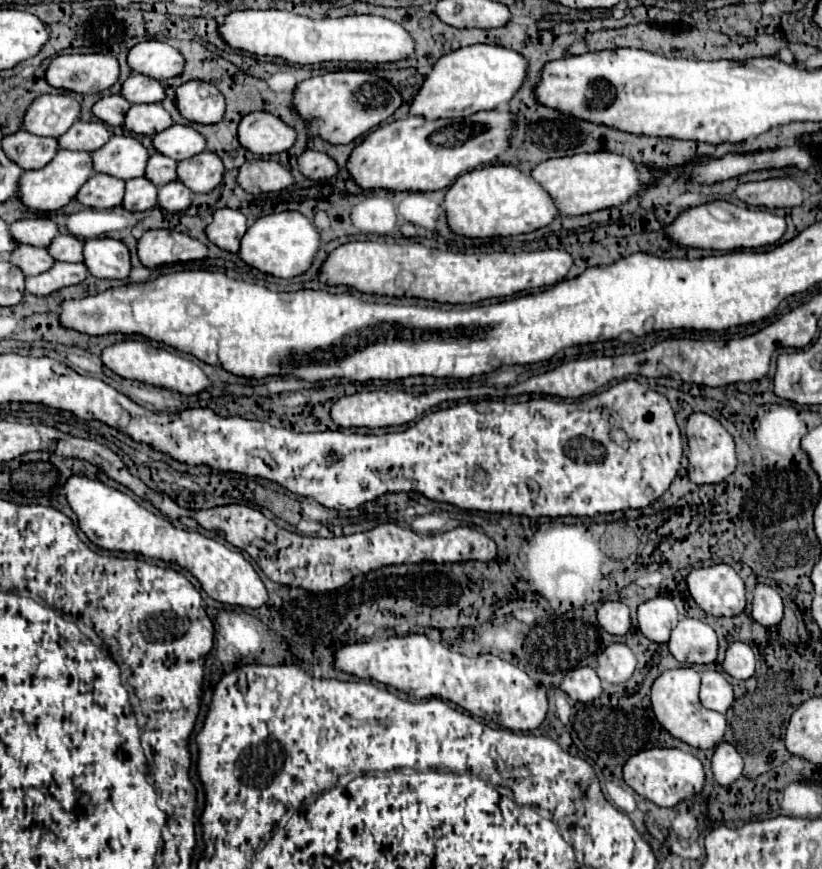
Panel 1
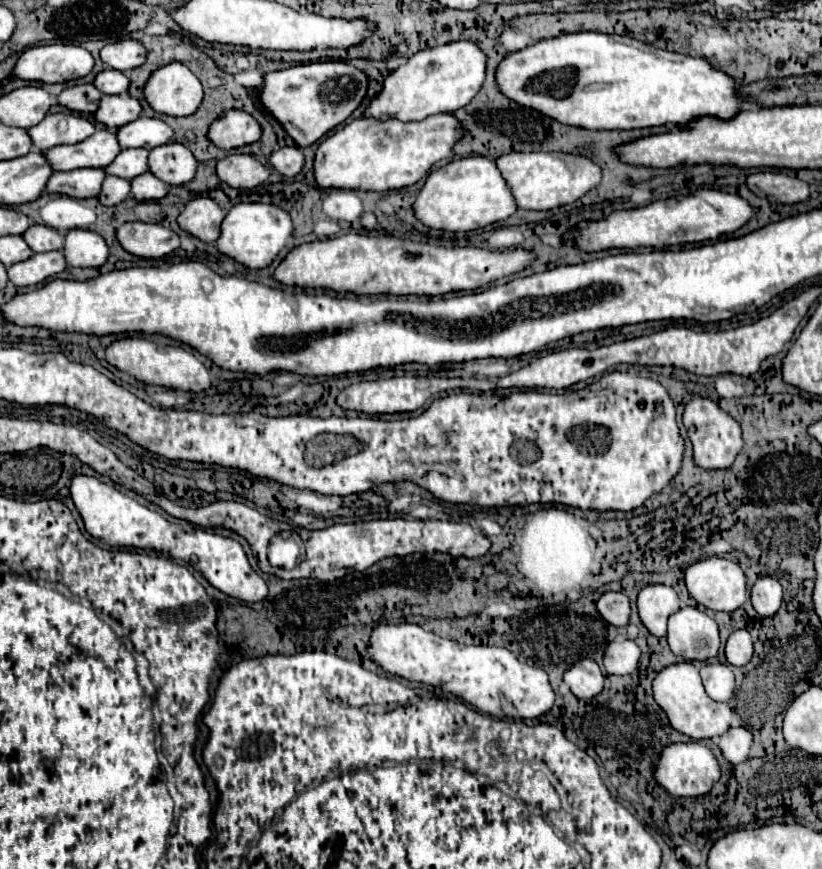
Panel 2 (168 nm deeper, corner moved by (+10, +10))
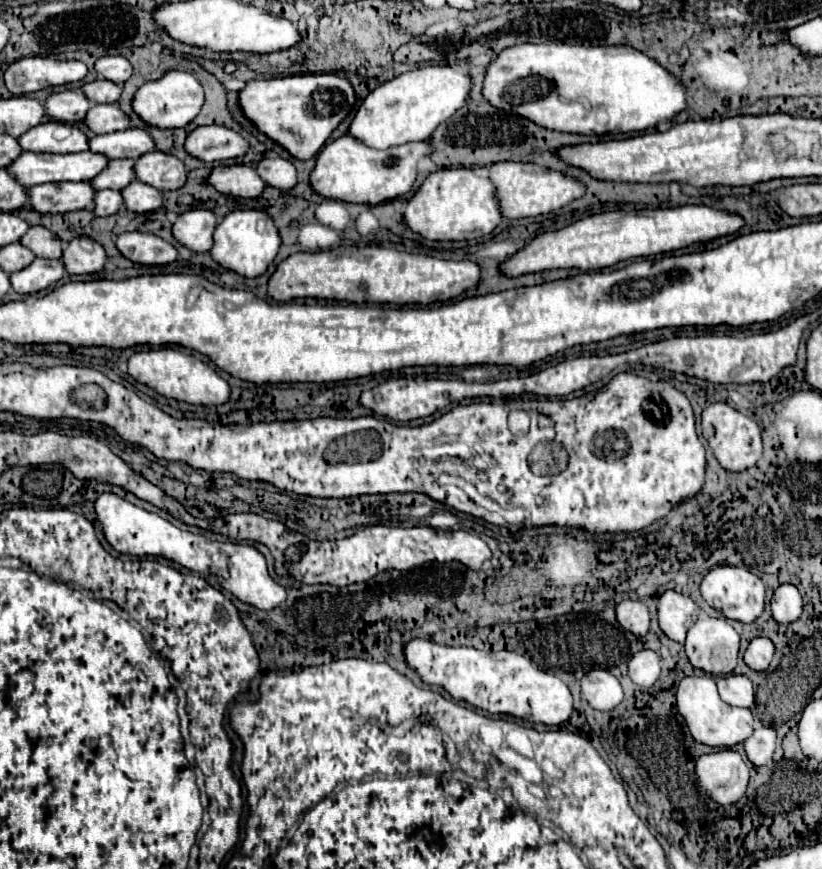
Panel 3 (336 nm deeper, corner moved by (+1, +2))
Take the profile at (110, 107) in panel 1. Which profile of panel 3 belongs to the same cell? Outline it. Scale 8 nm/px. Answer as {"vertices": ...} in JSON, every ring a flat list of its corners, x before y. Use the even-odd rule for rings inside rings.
{"vertices":[[65,90,65,92,51,94,47,98,45,108,53,120,77,124,77,122,85,120,85,116,91,108,91,102,81,90]]}

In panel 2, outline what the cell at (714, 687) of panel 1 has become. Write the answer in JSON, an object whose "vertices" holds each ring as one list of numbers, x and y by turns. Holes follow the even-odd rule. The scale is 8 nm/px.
{"vertices":[[704,662,700,670,706,694,716,702,728,702,734,696,734,672,726,664]]}

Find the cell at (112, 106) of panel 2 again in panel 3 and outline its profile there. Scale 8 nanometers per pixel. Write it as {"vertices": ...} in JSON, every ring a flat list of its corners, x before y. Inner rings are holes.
{"vertices":[[93,104,85,122,87,122,89,130,95,134,119,132,119,130,127,130,131,126,129,116,119,108,119,104]]}

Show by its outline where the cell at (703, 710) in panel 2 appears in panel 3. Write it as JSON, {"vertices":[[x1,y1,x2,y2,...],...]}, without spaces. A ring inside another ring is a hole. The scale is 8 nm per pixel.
{"vertices":[[687,676,677,688,677,710,685,718,691,736,707,746,735,746,751,736,753,714,749,708,733,708,725,704,719,694,715,680,711,676]]}

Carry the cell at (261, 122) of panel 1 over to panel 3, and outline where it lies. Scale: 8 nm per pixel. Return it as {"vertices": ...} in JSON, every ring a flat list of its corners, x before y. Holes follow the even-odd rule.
{"vertices":[[201,126,189,134,185,150,205,162,239,158,249,152,249,142,225,126]]}

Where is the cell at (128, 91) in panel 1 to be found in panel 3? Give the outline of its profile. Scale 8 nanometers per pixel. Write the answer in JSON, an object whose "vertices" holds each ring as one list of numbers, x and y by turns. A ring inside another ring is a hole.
{"vertices":[[95,80,83,86,83,94,95,104,113,104,121,98,121,86,109,80]]}

